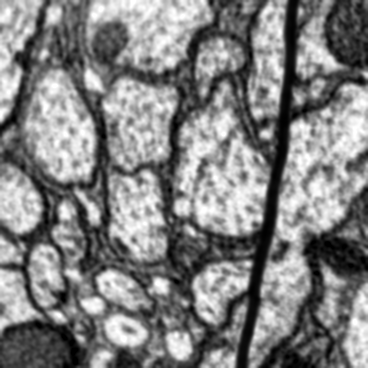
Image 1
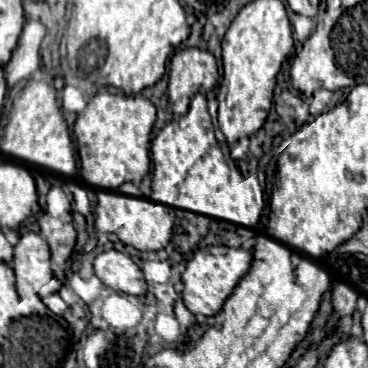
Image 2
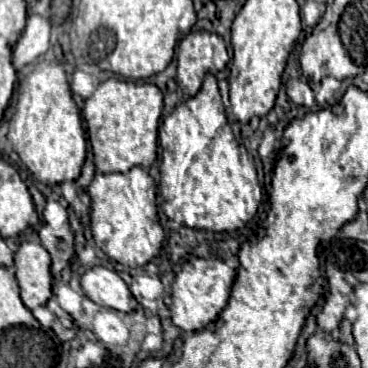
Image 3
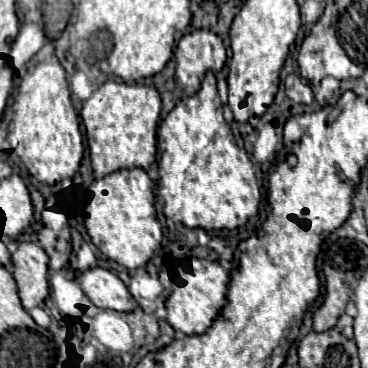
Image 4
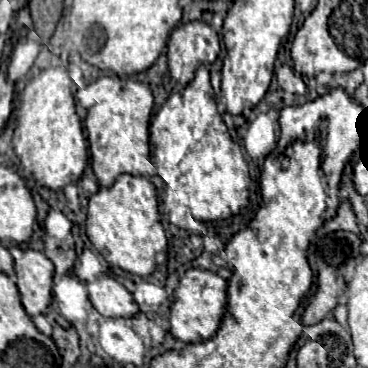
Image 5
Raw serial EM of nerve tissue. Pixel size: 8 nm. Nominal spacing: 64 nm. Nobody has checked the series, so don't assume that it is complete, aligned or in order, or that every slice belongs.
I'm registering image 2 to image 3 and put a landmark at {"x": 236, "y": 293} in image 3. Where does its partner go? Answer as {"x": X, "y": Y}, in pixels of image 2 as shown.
{"x": 245, "y": 281}

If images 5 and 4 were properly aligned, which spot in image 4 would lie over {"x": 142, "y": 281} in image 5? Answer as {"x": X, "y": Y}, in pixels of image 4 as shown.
{"x": 136, "y": 274}

